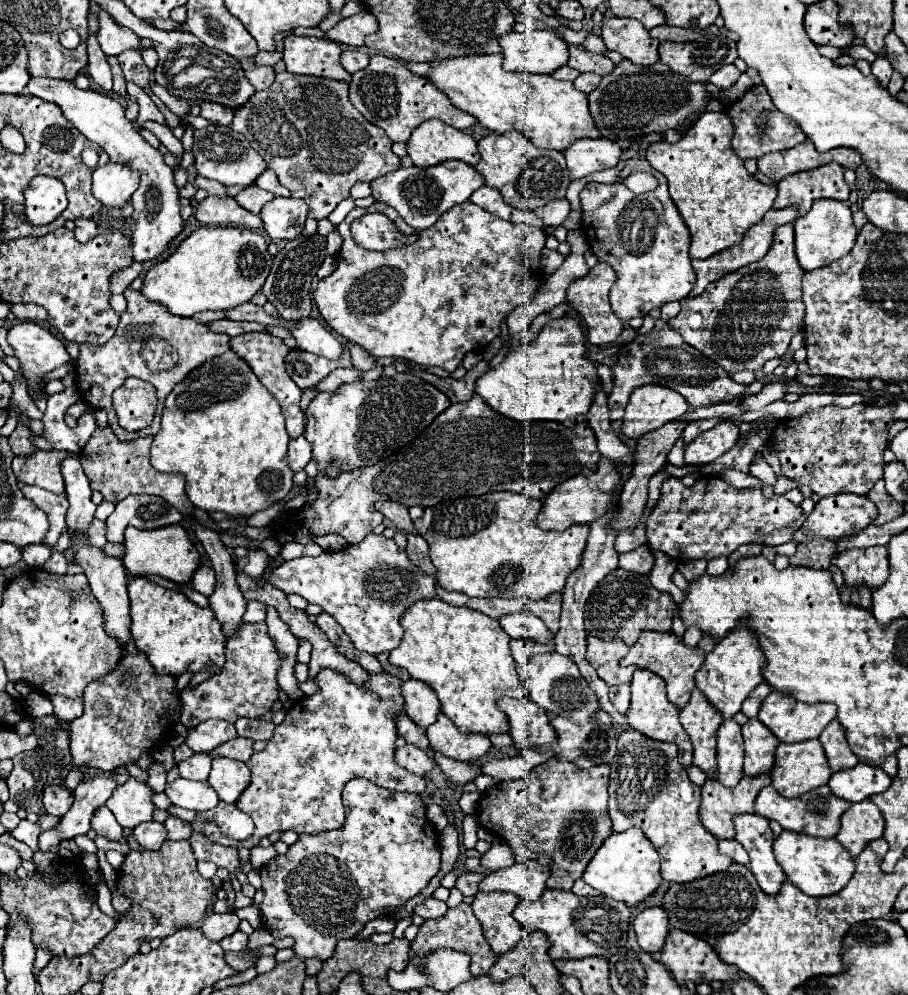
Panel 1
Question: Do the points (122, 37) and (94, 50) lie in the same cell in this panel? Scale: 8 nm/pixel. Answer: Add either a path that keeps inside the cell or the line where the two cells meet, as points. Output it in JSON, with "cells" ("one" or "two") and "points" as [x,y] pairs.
{"cells":"two","points":[[96,14],[98,20],[98,30],[95,32],[95,38],[97,39],[97,42],[100,44],[101,50],[103,50],[103,52],[108,57]]}

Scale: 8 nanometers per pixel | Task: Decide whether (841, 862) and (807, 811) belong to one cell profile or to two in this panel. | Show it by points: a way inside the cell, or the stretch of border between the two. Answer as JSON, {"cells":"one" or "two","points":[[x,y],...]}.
{"cells":"two","points":[[784,829],[791,832],[798,832],[799,834],[804,834],[807,836],[821,838],[835,837]]}

